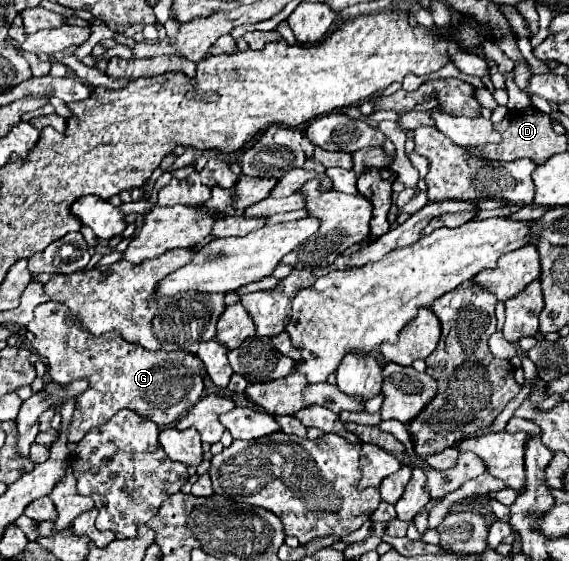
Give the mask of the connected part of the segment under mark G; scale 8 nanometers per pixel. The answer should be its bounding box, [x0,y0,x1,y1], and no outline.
[27,301,203,443]

